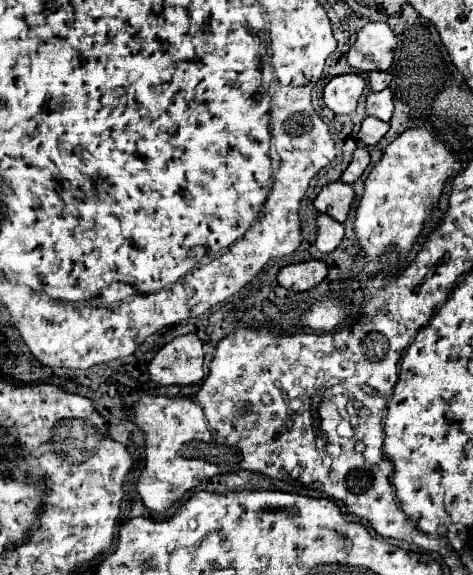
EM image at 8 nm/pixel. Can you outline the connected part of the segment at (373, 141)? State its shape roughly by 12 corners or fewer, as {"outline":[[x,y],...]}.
{"outline":[[365,117],[359,139],[363,145],[377,145],[389,123]]}

